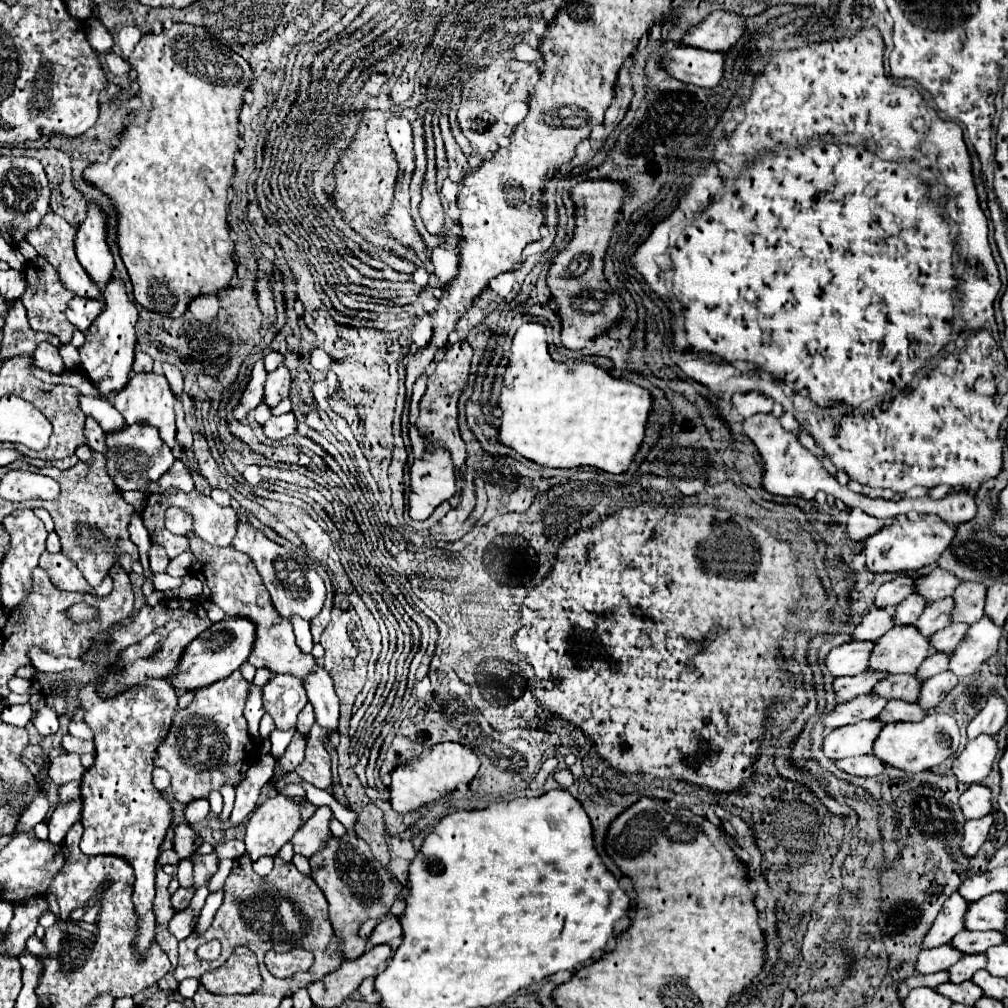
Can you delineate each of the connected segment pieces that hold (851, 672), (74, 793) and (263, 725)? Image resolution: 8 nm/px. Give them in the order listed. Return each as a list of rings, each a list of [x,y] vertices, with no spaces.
[[[849,642],[833,648],[825,656],[825,666],[833,678],[855,676],[867,670],[873,642]]]
[[[67,782],[59,788],[59,804],[67,804],[71,800],[77,800],[81,794],[81,788],[77,782]]]
[[[267,713],[264,714],[259,726],[259,733],[262,740],[268,740],[269,734],[276,729],[274,720]]]

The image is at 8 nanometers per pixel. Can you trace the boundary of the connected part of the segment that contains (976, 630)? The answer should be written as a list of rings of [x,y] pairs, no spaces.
[[[981,618],[979,622],[975,622],[967,630],[959,646],[949,654],[949,670],[957,678],[973,674],[983,664],[983,660],[991,658],[997,652],[1001,632],[1003,628],[993,624],[989,618]]]

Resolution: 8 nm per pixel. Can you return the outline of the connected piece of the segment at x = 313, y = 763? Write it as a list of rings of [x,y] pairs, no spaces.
[[[317,722],[311,726],[311,730],[307,734],[307,744],[305,744],[307,746],[305,758],[295,768],[295,772],[299,774],[299,778],[303,782],[309,782],[315,788],[321,788],[321,790],[327,790],[327,792],[333,794],[333,790],[331,790],[331,784],[333,784],[331,756],[325,748],[325,740],[327,740],[329,734],[331,734],[331,730],[319,726]]]

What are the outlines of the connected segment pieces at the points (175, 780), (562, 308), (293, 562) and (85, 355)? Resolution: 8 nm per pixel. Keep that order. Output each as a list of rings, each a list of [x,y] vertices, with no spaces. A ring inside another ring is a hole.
[[[235,670],[229,678],[199,690],[193,702],[175,714],[173,726],[157,750],[155,766],[171,774],[171,790],[179,802],[189,804],[191,800],[207,798],[211,790],[219,790],[223,784],[237,786],[245,778],[245,772],[253,764],[247,750],[257,750],[243,718],[249,686],[241,672]]]
[[[585,180],[577,182],[571,190],[575,205],[575,228],[569,244],[555,256],[549,272],[547,286],[551,298],[557,304],[557,316],[561,320],[561,346],[565,350],[581,350],[597,334],[605,332],[623,314],[623,300],[611,292],[603,276],[603,258],[609,246],[609,238],[617,224],[617,212],[627,196],[627,188],[609,180]]]
[[[243,520],[237,522],[237,534],[235,534],[231,546],[235,550],[251,556],[251,560],[255,562],[255,566],[271,594],[273,606],[277,608],[277,612],[283,618],[289,620],[291,616],[299,616],[299,618],[311,622],[321,612],[323,602],[325,602],[325,584],[323,584],[323,578],[317,574],[317,570],[313,566],[309,566],[309,562],[303,556],[299,556],[291,548],[275,544],[263,532],[259,532],[249,522],[243,522]]]
[[[111,280],[105,290],[105,310],[99,318],[89,326],[85,332],[85,344],[79,348],[79,368],[87,374],[93,386],[99,390],[101,398],[109,398],[109,394],[121,392],[129,382],[129,372],[135,358],[135,322],[137,322],[137,308],[129,302],[125,286],[121,280]]]

